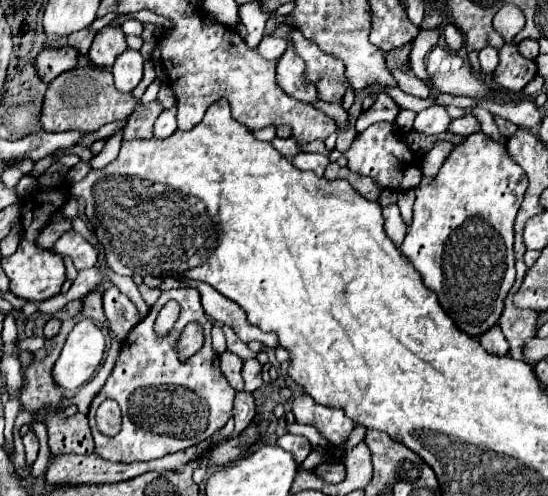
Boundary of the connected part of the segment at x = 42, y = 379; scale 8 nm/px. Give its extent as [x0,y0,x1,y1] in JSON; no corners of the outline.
[20,319,74,411]

